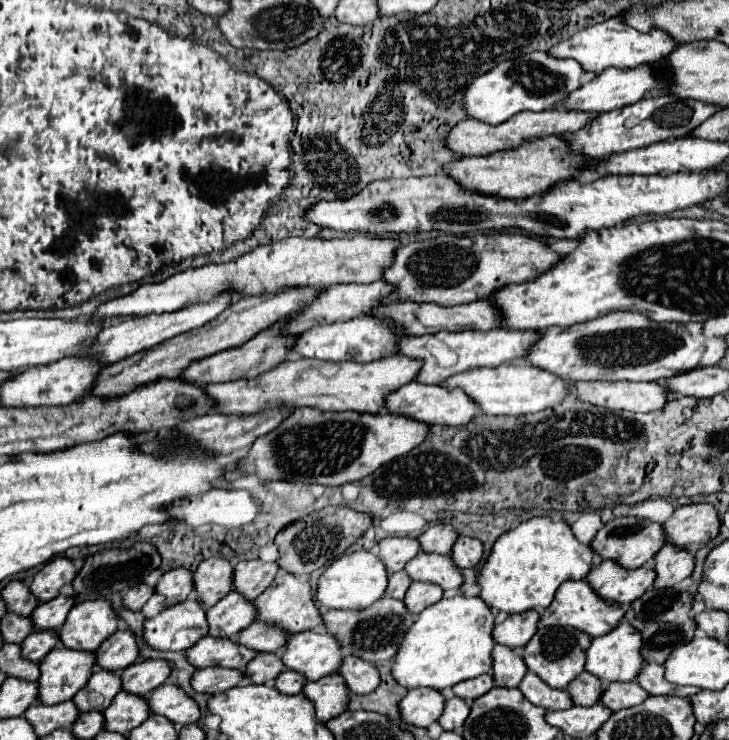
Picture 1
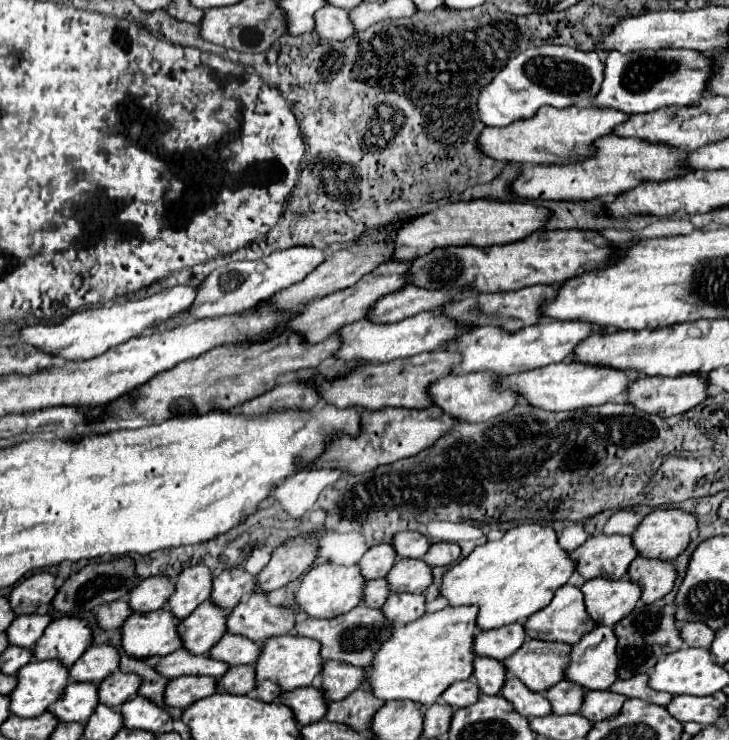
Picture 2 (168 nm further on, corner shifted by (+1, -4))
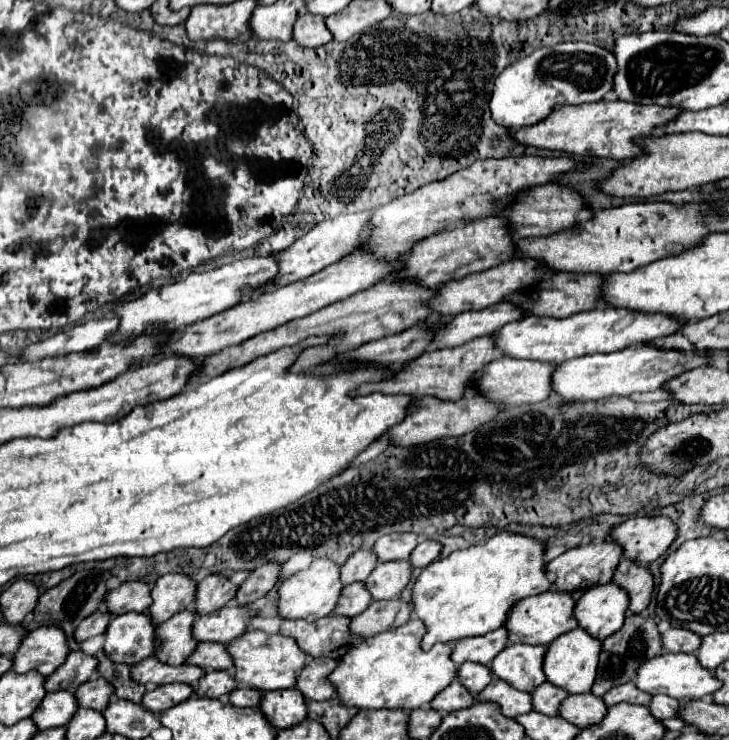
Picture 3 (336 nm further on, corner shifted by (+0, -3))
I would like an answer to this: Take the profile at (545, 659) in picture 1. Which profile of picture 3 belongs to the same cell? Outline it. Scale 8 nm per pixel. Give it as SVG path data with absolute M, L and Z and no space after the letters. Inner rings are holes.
M507 645L491 665L493 675L505 679L513 687L521 691L535 691L541 683L545 683L543 675L543 659L547 647L543 645Z

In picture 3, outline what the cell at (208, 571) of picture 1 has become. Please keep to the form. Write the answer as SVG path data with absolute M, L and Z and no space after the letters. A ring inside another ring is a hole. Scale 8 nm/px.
M169 573L155 581L151 591L153 603L149 615L155 623L163 623L183 609L193 609L197 597L197 581L183 573Z

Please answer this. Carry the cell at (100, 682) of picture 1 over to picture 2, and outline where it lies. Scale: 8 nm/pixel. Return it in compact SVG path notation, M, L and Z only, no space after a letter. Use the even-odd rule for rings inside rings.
M70 682L64 688L60 700L48 706L48 712L58 718L58 722L78 722L84 724L88 716L98 706L98 686L90 682Z

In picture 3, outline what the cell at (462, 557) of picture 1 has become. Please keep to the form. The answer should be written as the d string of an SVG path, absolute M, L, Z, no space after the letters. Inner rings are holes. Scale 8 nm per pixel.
M421 539L417 549L413 551L413 555L409 557L409 561L413 563L413 567L427 567L429 563L433 563L439 557L441 549L443 549L443 545L439 541Z

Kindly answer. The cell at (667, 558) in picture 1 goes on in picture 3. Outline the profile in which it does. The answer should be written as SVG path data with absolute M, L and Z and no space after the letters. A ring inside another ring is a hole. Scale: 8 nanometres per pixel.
M623 559L615 571L613 583L617 583L619 587L623 587L629 593L629 597L631 597L629 611L631 613L641 613L651 603L651 597L655 591L655 581L647 567L641 567L631 559Z

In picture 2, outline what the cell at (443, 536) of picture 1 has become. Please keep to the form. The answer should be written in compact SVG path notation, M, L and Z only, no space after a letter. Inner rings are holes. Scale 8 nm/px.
M398 532L390 544L398 558L422 558L430 546L428 538L420 532Z

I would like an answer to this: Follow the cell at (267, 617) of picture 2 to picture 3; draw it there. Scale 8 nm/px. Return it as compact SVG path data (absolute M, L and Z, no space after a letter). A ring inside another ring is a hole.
M227 605L221 611L197 617L193 623L193 635L197 641L229 643L229 639L237 639L249 631L253 617L257 617L257 611L249 605Z

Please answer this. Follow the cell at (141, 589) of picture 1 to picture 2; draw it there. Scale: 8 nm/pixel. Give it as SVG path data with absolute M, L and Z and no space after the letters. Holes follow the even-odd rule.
M116 600L112 604L102 604L96 612L96 622L102 630L118 630L124 620L128 618L130 614L130 606L126 600Z

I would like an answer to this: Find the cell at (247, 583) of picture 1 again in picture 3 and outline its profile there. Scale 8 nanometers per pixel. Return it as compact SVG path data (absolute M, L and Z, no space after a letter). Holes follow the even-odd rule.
M207 575L197 589L197 601L195 611L197 615L207 615L217 609L223 609L227 603L231 603L237 595L237 585L229 581L225 575Z

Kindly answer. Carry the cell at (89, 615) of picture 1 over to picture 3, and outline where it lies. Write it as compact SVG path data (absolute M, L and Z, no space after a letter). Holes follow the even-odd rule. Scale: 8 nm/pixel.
M41 625L25 637L21 647L13 655L13 669L17 673L37 669L47 677L63 665L67 655L69 645L65 631L57 625Z

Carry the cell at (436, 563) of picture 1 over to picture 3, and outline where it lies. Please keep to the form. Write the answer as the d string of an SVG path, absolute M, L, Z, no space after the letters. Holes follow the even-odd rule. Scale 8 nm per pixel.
M387 561L379 563L373 575L365 581L373 599L393 599L399 597L401 591L411 581L411 563L409 561Z

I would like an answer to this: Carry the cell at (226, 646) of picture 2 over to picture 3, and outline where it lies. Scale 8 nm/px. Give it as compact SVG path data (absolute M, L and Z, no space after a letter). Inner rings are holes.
M199 643L195 653L187 659L187 663L197 663L197 667L205 669L223 669L233 671L233 657L229 655L227 643Z

